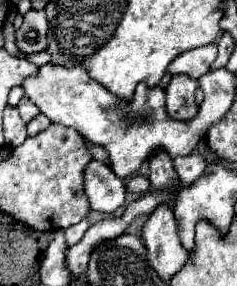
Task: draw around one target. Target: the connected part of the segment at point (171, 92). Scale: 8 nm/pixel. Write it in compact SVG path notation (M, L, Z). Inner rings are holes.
M174 74L170 84L166 86L166 112L174 120L190 120L196 116L196 100L194 92L198 88L198 80L188 78L186 74Z

